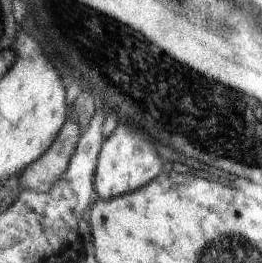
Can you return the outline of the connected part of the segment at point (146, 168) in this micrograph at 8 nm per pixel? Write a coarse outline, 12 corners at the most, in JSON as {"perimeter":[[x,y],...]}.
{"perimeter":[[129,127],[104,141],[99,200],[136,192],[161,174],[151,141]]}

